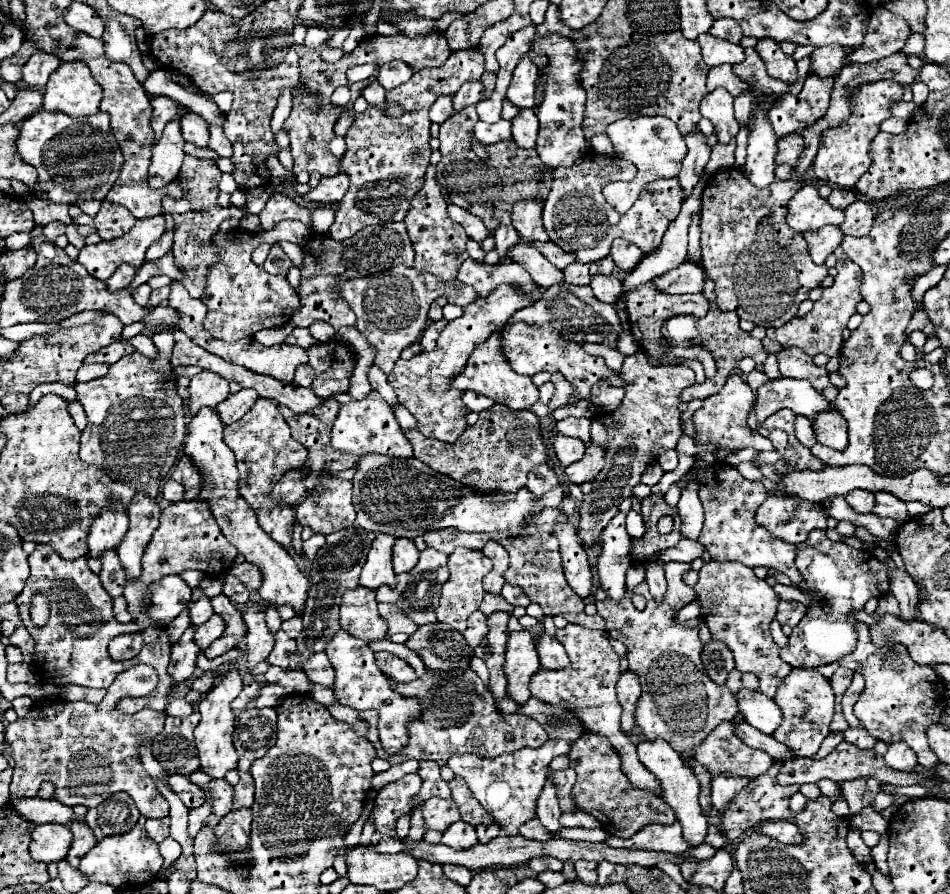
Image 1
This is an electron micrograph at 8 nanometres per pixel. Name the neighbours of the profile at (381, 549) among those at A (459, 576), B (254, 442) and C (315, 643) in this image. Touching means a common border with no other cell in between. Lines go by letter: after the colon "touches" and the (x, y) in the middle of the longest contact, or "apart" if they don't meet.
A: apart
B: apart
C: touches (365, 558)

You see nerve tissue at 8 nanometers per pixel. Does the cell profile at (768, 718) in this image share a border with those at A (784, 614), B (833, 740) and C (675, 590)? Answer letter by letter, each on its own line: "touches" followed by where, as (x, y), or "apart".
A: apart
B: apart
C: touches (737, 706)

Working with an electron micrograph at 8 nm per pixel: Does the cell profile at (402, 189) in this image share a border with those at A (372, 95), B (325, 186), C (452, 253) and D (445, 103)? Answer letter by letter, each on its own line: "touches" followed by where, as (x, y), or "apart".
A: touches (376, 107)
B: touches (347, 188)
C: touches (416, 193)
D: touches (433, 103)

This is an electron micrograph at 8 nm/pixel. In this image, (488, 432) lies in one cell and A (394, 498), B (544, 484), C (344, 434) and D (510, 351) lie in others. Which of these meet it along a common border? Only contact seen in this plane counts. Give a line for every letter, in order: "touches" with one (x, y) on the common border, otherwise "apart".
A: touches (462, 483)
B: touches (531, 469)
C: touches (409, 441)
D: apart

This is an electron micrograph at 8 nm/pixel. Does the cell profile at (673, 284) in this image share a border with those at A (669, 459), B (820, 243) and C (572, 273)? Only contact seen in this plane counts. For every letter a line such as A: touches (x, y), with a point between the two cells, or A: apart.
A: apart
B: apart
C: apart

